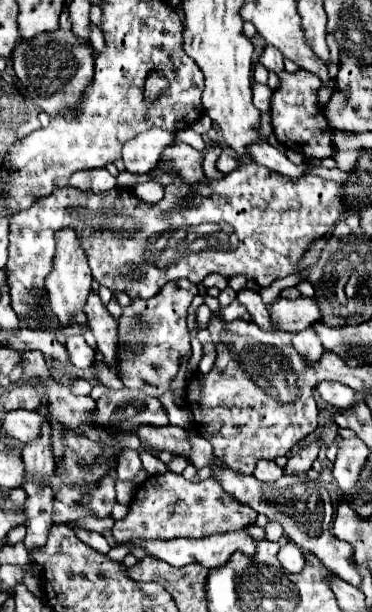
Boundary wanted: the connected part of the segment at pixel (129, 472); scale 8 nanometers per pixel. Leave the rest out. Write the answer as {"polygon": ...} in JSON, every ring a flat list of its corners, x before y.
{"polygon":[[122,450,116,466,118,481,134,479,143,469,139,454,134,450]]}

